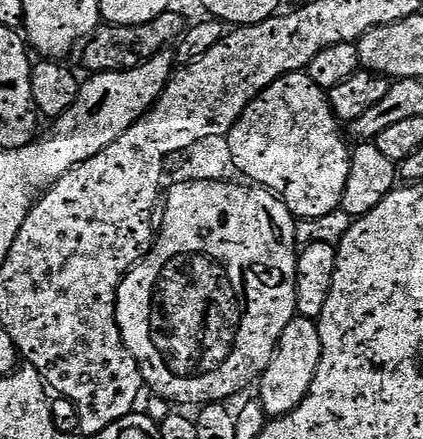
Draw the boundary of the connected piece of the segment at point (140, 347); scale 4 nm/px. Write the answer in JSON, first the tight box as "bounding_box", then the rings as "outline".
{"bounding_box":[115,179,297,405],"outline":[[[223,179],[172,183],[161,208],[165,222],[157,229],[153,247],[128,272],[115,299],[123,345],[138,362],[144,385],[176,405],[227,402],[242,388],[252,387],[271,365],[285,326],[297,315],[297,217],[275,193],[235,183]]]}

